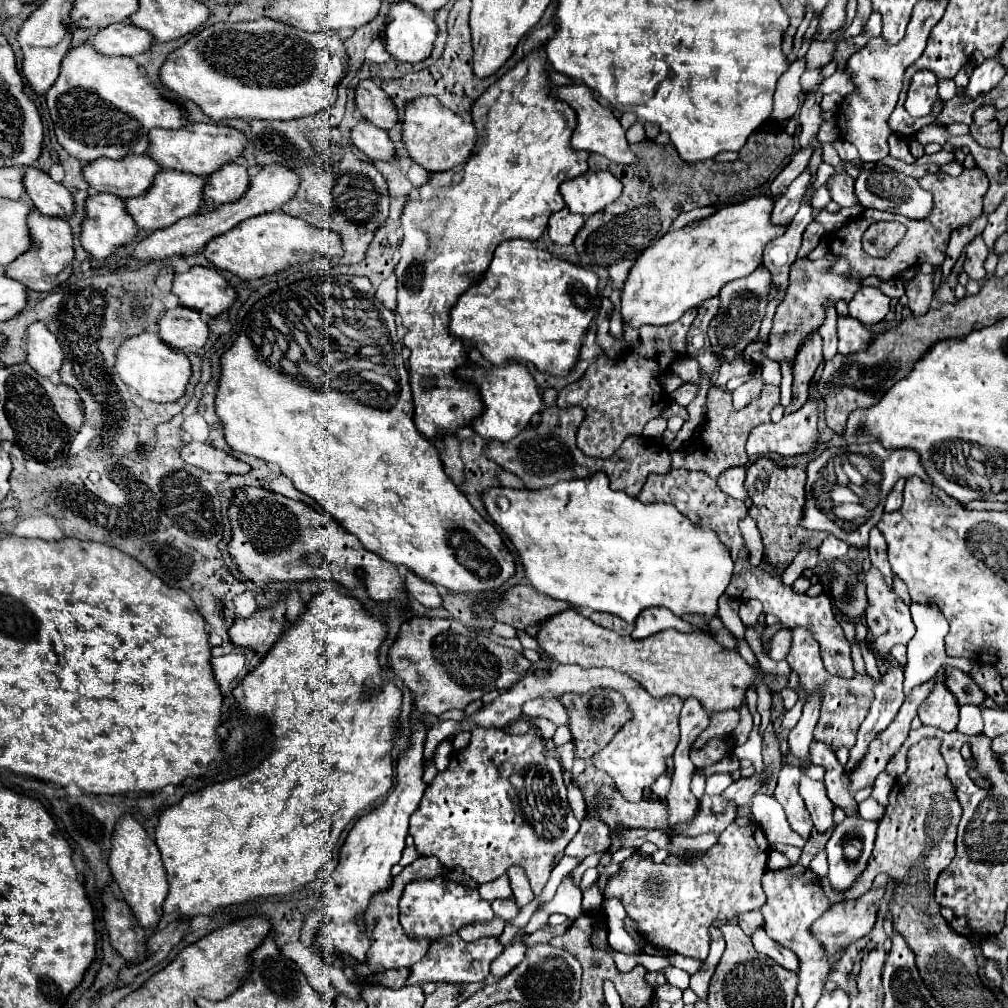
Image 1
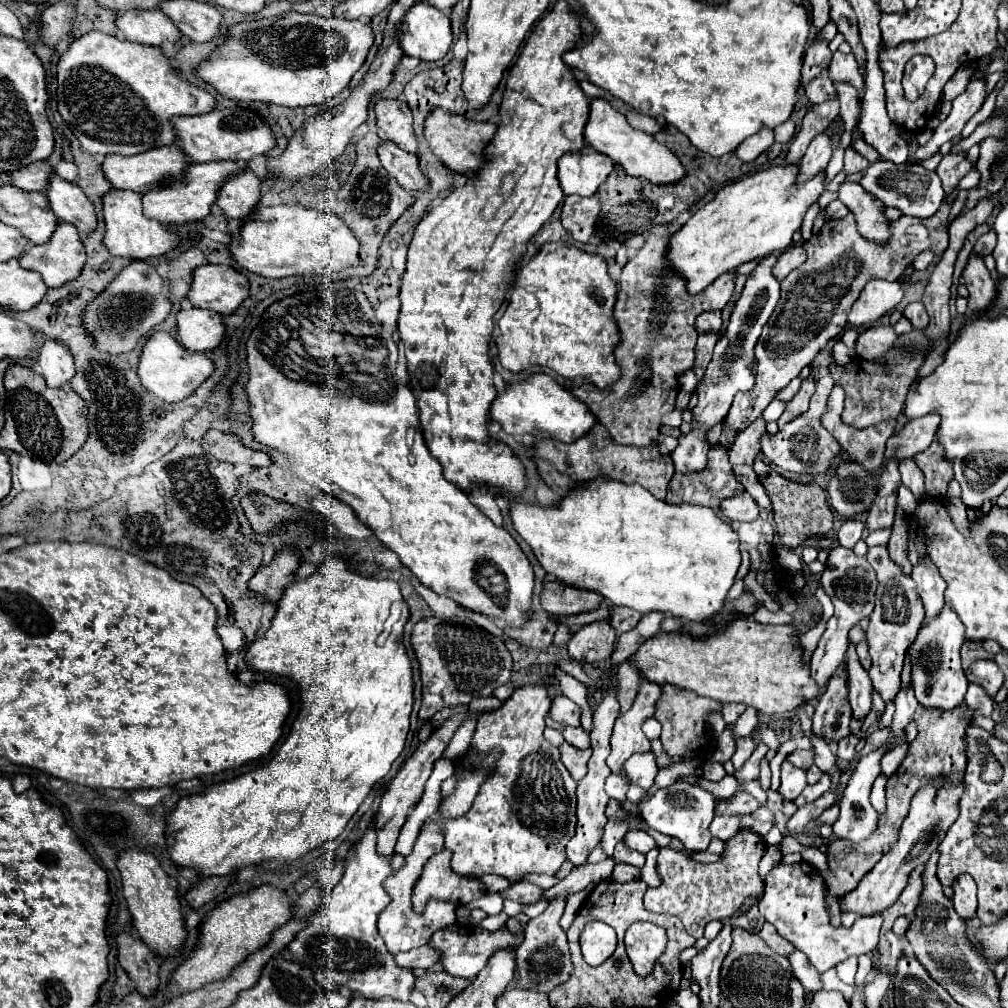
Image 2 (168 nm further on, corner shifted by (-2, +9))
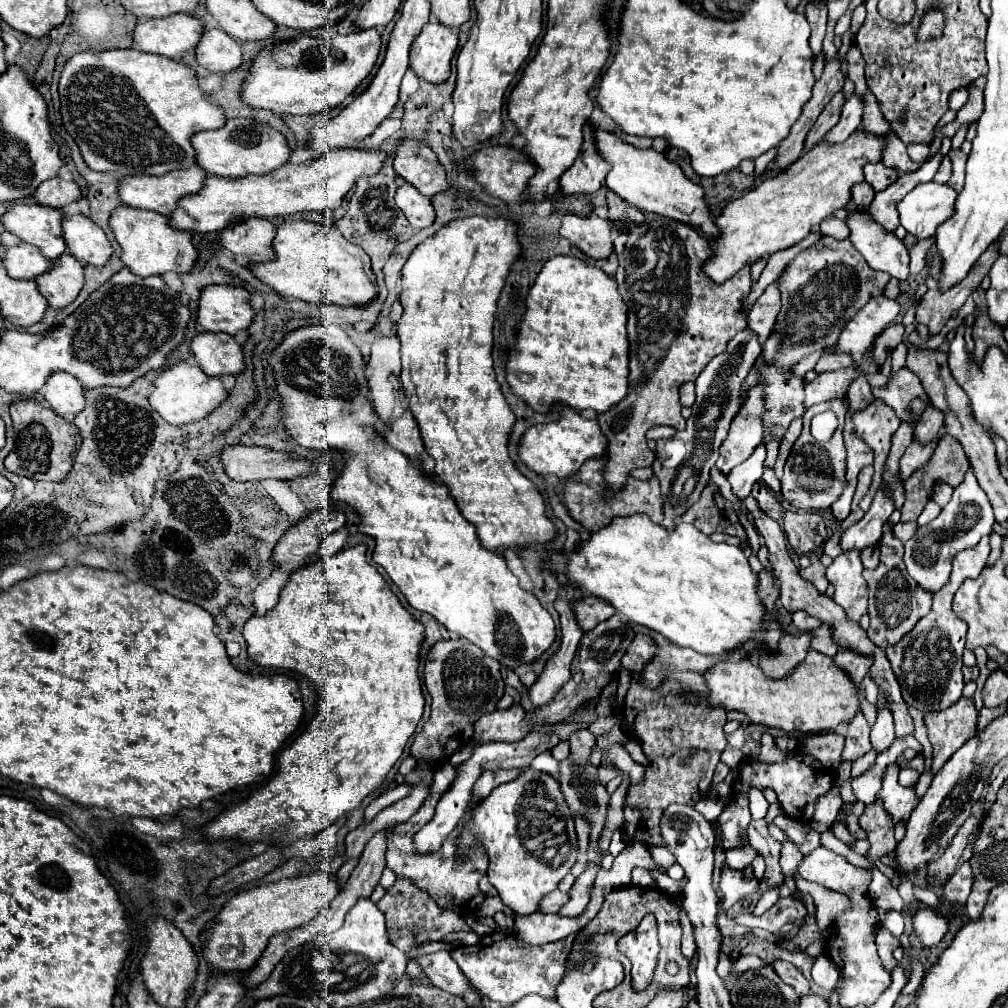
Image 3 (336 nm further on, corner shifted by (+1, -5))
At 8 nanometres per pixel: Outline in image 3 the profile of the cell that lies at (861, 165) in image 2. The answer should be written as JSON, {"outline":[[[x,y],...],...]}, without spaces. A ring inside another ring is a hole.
{"outline":[[[862,182],[862,184],[856,184],[852,188],[852,200],[854,200],[854,204],[858,208],[868,208],[870,202],[872,202],[872,198],[874,198],[874,190],[868,184]]]}

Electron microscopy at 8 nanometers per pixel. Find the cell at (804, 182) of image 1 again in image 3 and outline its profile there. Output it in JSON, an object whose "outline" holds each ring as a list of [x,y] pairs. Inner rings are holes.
{"outline":[[[852,94],[842,108],[840,122],[826,134],[826,140],[834,140],[834,142],[846,140],[862,124],[862,114],[864,114],[864,102],[858,94]]]}

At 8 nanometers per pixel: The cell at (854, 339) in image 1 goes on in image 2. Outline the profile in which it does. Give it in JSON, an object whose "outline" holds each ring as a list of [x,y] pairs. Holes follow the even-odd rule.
{"outline":[[[891,326],[867,328],[859,334],[855,342],[855,352],[865,360],[873,360],[883,356],[883,352],[889,350],[889,346],[893,346],[895,340],[897,340],[897,334]]]}

